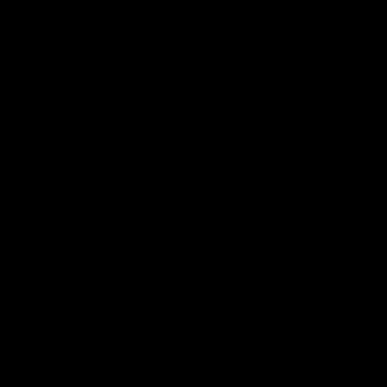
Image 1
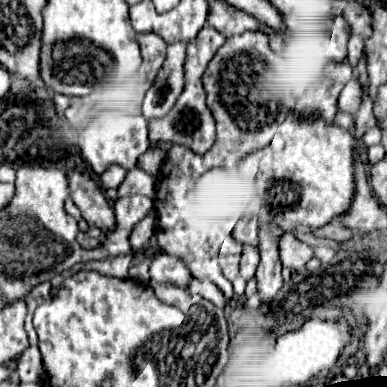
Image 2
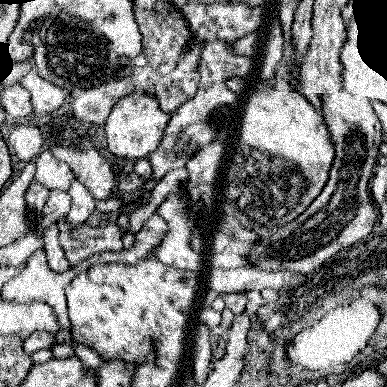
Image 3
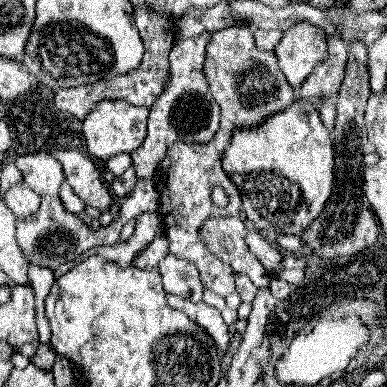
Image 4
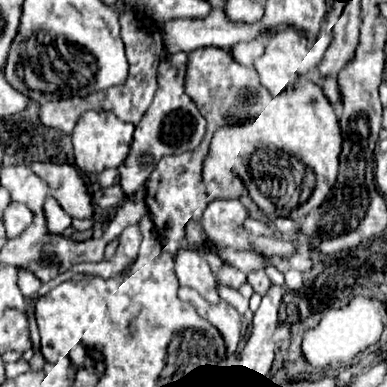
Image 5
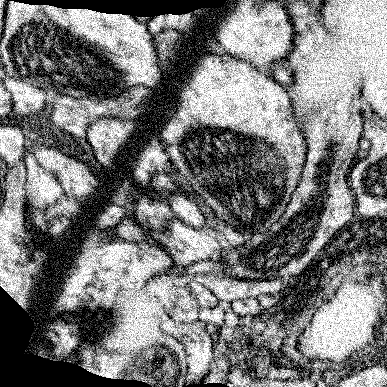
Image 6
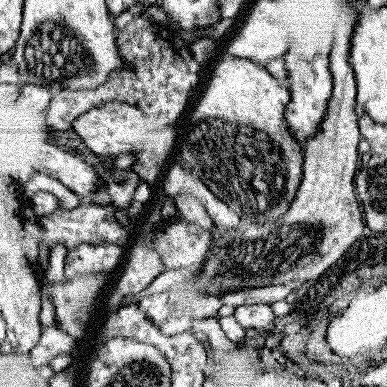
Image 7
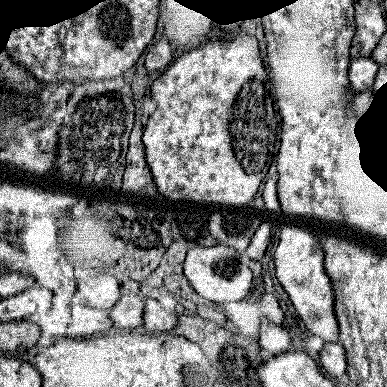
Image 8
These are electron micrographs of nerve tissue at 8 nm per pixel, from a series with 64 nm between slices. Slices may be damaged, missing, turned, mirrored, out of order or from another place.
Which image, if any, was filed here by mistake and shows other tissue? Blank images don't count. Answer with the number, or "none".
8

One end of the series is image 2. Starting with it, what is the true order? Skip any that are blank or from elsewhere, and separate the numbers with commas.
2, 4, 5, 3, 6, 7

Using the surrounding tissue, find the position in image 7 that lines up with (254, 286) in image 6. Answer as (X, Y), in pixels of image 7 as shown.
(262, 285)

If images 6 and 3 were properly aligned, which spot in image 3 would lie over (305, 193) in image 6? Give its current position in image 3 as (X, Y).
(324, 200)

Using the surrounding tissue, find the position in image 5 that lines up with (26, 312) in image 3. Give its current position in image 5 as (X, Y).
(1, 327)

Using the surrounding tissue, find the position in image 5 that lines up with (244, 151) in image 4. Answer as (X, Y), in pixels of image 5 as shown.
(255, 138)

